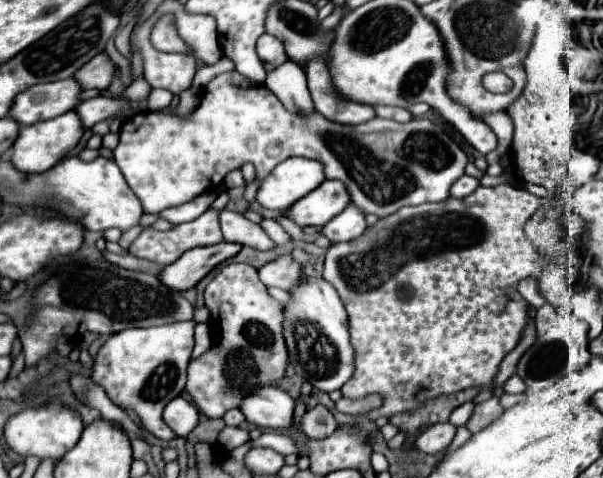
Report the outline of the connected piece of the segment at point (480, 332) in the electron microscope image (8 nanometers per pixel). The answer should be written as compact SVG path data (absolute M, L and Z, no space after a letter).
M497 185L497 187L479 187L475 193L463 199L445 199L439 203L425 203L425 205L415 205L415 207L401 207L399 211L379 219L375 225L367 227L367 231L347 243L335 243L331 249L327 249L325 255L325 269L323 269L323 279L327 279L339 293L347 315L349 315L349 333L351 333L351 343L355 349L355 373L353 377L341 387L345 397L363 397L369 393L381 393L383 395L383 407L377 411L369 413L369 419L377 419L381 415L395 415L403 411L413 411L421 407L427 399L437 397L441 393L455 393L473 385L485 385L491 383L501 359L517 347L517 343L523 337L525 327L531 321L529 309L533 309L517 291L517 283L527 277L541 277L545 273L545 267L549 265L547 257L535 249L535 245L529 241L525 235L525 223L537 213L543 205L547 205L549 199L535 197L527 193L525 189L517 189L511 185Z

